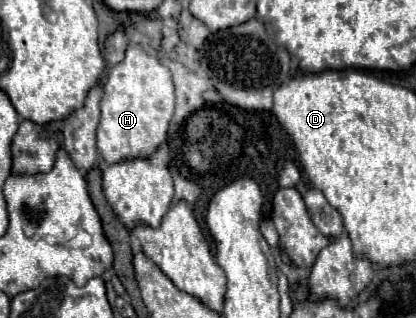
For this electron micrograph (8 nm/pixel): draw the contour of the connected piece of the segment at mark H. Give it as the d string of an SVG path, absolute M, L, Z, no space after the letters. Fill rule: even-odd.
M130 45L122 63L114 65L108 81L104 85L104 95L100 99L100 125L98 125L98 151L106 163L118 163L122 159L150 155L166 139L166 131L174 113L174 83L172 73L156 57L148 55L140 45Z

